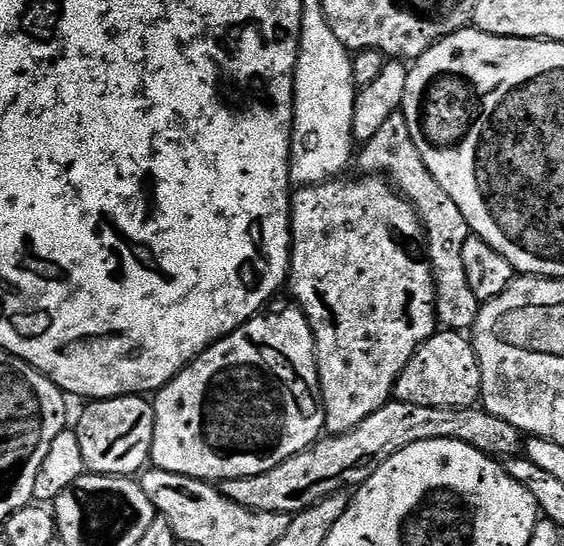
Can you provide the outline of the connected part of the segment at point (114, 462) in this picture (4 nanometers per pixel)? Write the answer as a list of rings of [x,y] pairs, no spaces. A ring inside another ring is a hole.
[[[144,395],[116,396],[110,400],[94,400],[84,406],[75,431],[86,469],[94,476],[136,477],[150,463],[151,442],[155,438],[152,403]]]

